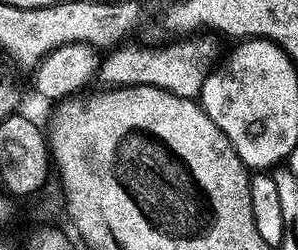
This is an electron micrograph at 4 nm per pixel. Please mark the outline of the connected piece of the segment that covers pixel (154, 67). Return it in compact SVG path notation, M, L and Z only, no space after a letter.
M187 38L184 44L175 44L172 48L120 47L108 55L111 57L107 56L102 61L98 83L107 84L103 86L111 90L149 86L165 90L177 98L198 101L202 97L205 82L217 67L215 59L219 56L218 46L203 39L207 38Z

